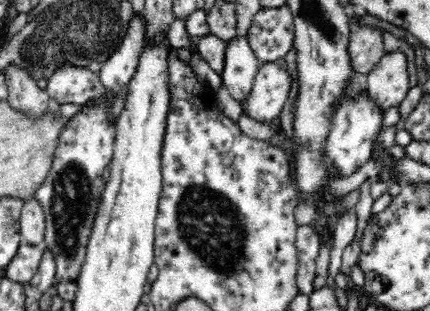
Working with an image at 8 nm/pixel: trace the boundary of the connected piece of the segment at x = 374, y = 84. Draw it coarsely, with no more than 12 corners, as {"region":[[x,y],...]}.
{"region":[[384,54],[364,78],[381,115],[409,91],[407,57]]}

